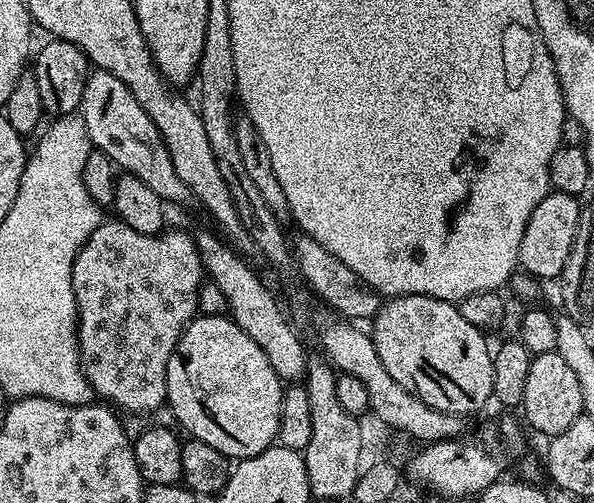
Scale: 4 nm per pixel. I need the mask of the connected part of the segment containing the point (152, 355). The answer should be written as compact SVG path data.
M102 221L101 226L91 232L73 265L81 367L98 399L108 400L114 407L122 406L133 414L149 414L166 405L167 364L181 333L198 317L197 292L206 277L205 265L201 263L192 233L170 229L160 234L144 234L135 232L126 222L112 221Z

